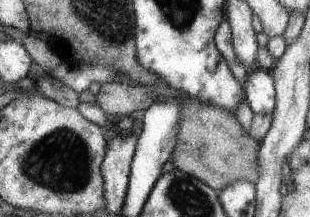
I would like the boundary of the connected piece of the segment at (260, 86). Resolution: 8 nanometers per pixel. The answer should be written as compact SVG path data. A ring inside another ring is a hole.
M258 66L250 70L244 84L244 96L254 114L273 114L276 105L276 90L271 71Z

